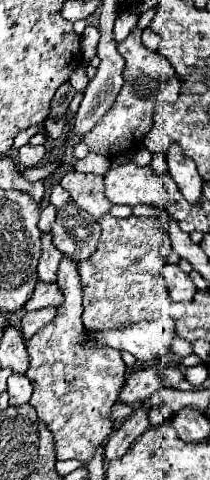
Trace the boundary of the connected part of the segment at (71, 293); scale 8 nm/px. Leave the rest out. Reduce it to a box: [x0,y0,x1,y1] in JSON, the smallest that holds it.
[27,256,125,460]

